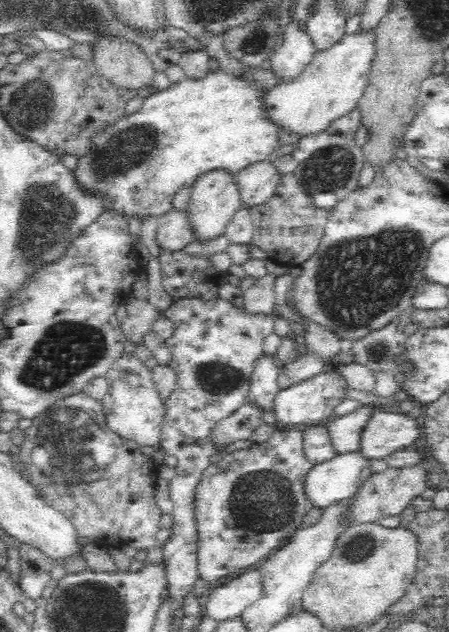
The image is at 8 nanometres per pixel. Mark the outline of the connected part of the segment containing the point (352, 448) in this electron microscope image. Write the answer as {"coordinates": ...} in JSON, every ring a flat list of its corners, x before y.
{"coordinates":[[362,406,352,413,335,416,324,423,327,440,336,456,348,455,359,451,359,434,366,423,367,415,374,407]]}

